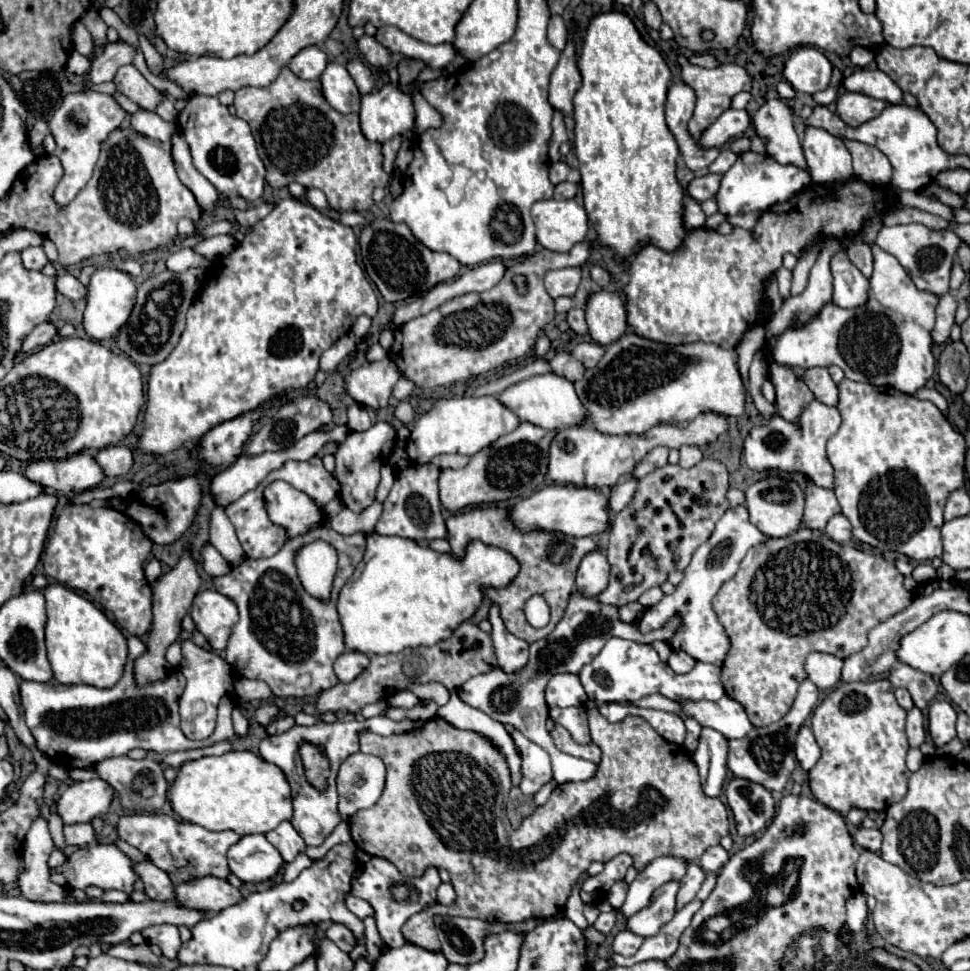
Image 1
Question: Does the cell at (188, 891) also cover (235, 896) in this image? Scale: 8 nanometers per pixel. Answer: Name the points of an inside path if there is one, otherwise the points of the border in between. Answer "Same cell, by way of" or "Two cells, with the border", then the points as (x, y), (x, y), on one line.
Same cell, by way of (212, 892)

